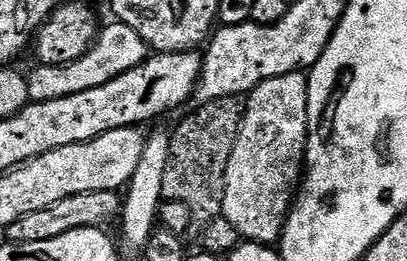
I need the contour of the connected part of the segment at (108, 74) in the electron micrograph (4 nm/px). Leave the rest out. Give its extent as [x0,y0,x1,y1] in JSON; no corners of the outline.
[26,20,148,102]

